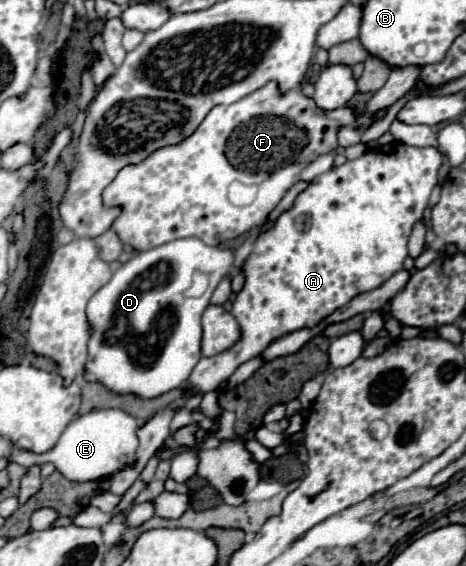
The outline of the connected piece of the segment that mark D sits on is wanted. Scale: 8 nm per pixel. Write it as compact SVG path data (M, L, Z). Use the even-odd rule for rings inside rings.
M185 237L185 239L175 239L169 241L165 245L159 245L155 249L143 251L143 253L135 253L127 263L123 263L111 277L111 281L107 285L103 285L89 301L87 305L87 321L89 321L89 329L91 329L91 337L87 343L87 363L85 363L85 371L91 373L95 379L93 381L101 381L101 385L105 385L105 389L113 389L113 393L137 393L137 397L159 397L161 393L167 393L171 389L179 389L181 385L185 385L185 381L189 379L193 367L197 365L197 361L201 359L201 315L209 305L209 297L213 293L213 289L217 287L217 283L229 273L233 265L233 253L229 249L219 249L219 247L209 247L205 245L199 237ZM195 271L205 271L211 279L209 289L205 291L205 295L193 299L193 297L185 297L183 291L191 287L191 275Z

